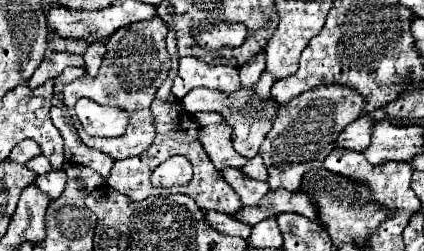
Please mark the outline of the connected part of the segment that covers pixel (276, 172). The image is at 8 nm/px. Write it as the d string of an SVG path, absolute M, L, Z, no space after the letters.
M320 85L308 93L300 93L288 101L288 105L278 105L278 113L272 119L272 129L260 145L258 155L264 159L268 169L270 189L298 191L302 175L308 169L322 167L328 153L334 149L338 133L354 119L360 117L364 109L364 95L348 85Z

